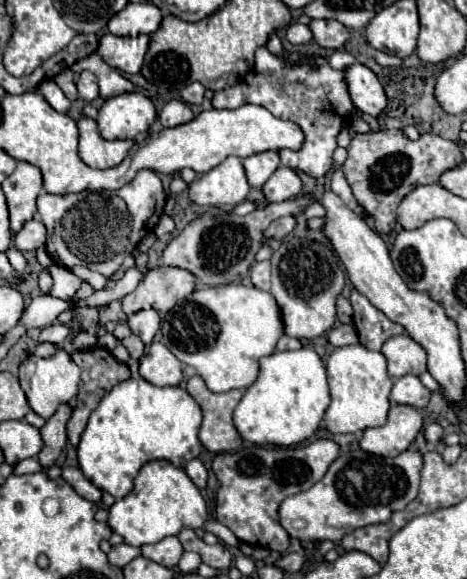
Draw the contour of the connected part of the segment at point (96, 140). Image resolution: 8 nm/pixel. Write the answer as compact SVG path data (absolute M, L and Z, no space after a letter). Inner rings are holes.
M83 117L79 123L79 157L93 169L111 169L119 165L129 149L135 145L133 139L107 141L99 135L95 121Z

